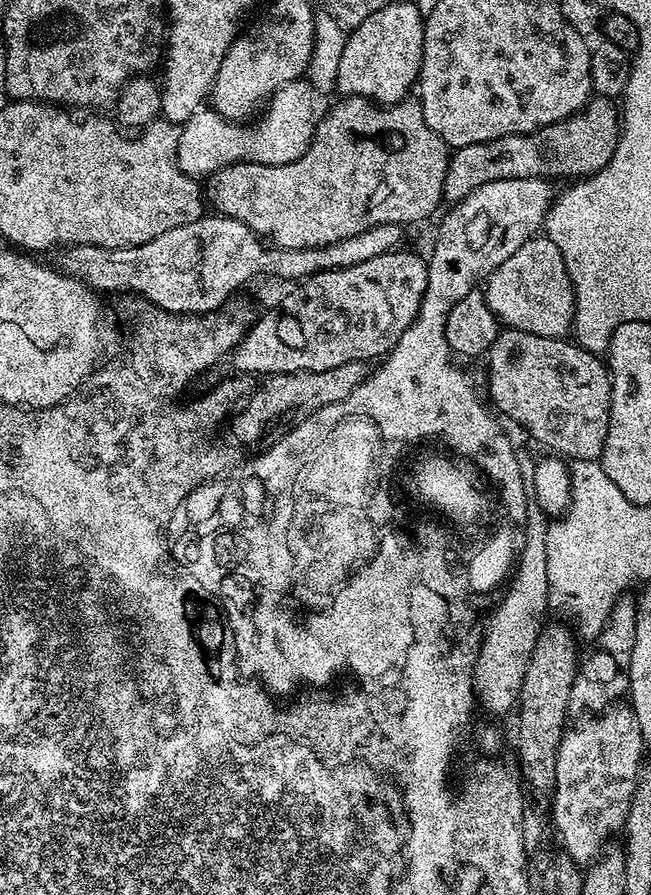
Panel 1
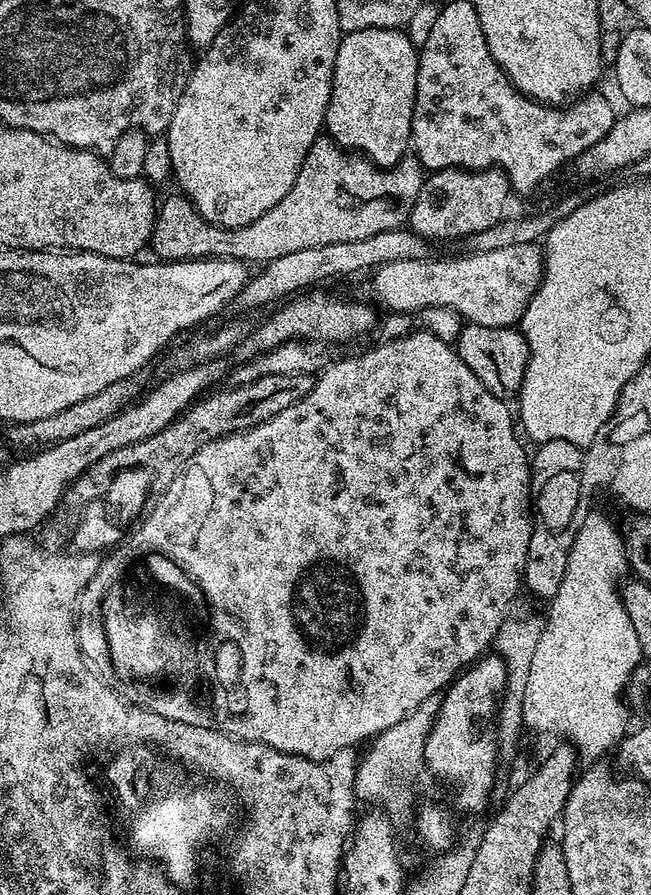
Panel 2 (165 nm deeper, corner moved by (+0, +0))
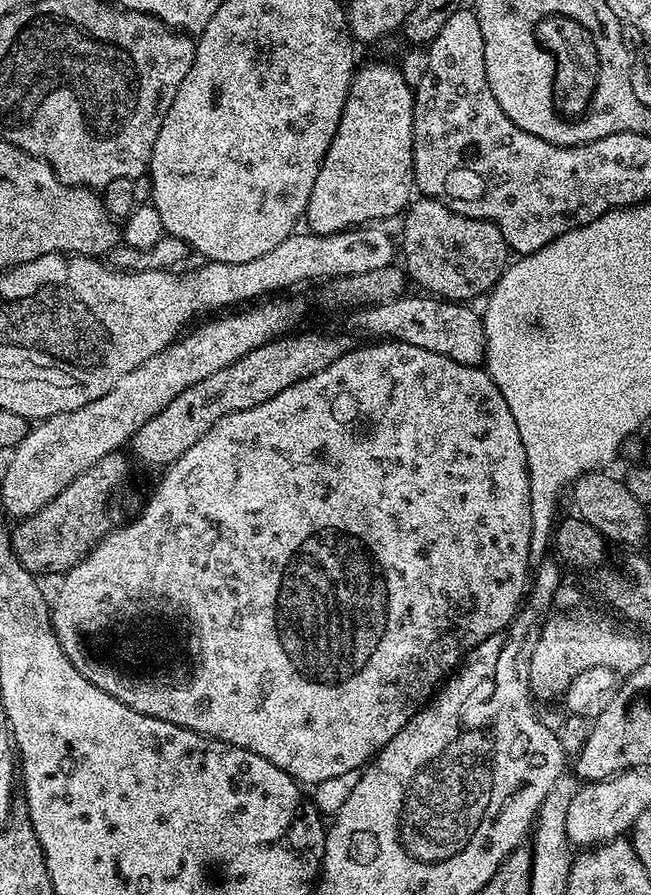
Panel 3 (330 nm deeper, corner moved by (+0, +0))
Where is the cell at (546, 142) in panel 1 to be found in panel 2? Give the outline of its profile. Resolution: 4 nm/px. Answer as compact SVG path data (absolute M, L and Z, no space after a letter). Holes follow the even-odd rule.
M443 168L423 181L418 202L414 202L414 210L408 215L407 227L429 242L463 241L504 219L504 207L508 204L508 196L512 195L512 183L498 168Z

